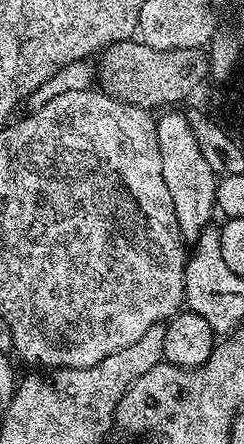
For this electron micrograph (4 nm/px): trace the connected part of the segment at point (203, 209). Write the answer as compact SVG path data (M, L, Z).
M164 110L156 116L158 150L162 154L162 182L170 190L174 201L174 218L178 218L178 230L185 245L195 244L198 237L213 223L216 211L217 174L210 170L210 162L202 154L202 146L194 136L192 123L180 110Z

